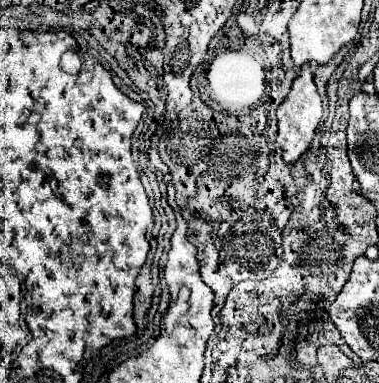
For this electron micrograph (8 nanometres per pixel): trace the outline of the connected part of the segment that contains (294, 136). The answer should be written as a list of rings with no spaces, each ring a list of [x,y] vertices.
[[[303,65],[299,75],[295,77],[291,93],[277,109],[277,119],[279,119],[277,143],[283,147],[283,159],[285,159],[285,163],[295,163],[303,153],[309,151],[315,129],[321,119],[321,97],[317,93],[315,83],[313,83],[313,73],[311,73],[309,65]]]

